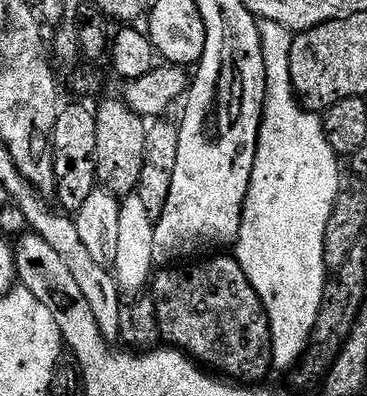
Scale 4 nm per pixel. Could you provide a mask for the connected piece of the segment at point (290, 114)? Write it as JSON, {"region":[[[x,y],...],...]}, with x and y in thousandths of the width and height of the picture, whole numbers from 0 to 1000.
{"region":[[[733,51],[708,61],[708,114],[725,167],[719,298],[708,306],[708,346],[698,361],[692,429],[665,503],[665,533],[654,538],[654,591],[638,609],[640,652],[719,765],[741,846],[741,929],[752,934],[793,932],[839,886],[839,856],[850,851],[856,813],[877,773],[888,705],[880,591],[910,530],[916,497],[932,482],[929,407],[891,359],[883,306],[864,285],[823,270],[807,250],[807,230],[796,225],[790,126],[798,98],[798,83],[766,61]]]}

